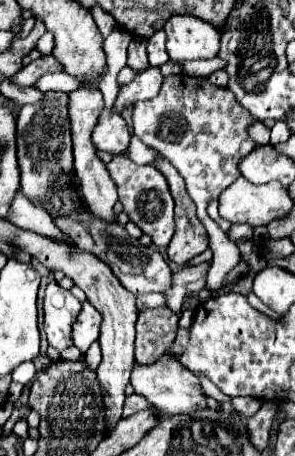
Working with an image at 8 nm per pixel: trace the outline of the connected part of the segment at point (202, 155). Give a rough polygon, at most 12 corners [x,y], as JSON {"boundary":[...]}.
{"boundary":[[167,77],[135,135],[177,167],[209,233],[211,291],[239,247],[207,205],[255,147],[251,115],[207,79]]}

